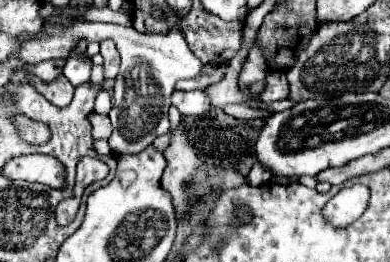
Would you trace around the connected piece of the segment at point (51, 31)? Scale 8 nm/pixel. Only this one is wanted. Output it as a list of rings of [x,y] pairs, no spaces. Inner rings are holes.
[[[81,21],[73,23],[71,27],[47,27],[37,33],[33,41],[27,41],[21,51],[17,51],[19,59],[23,59],[27,65],[47,61],[47,59],[65,59],[69,57],[71,47],[79,39],[87,41],[101,41],[101,39],[113,39],[117,45],[117,51],[121,55],[121,67],[119,75],[115,77],[115,93],[113,93],[113,109],[109,113],[113,133],[109,137],[111,151],[115,155],[125,153],[139,153],[147,149],[155,137],[169,133],[169,99],[173,93],[173,85],[177,79],[195,79],[201,75],[203,65],[193,55],[193,51],[187,47],[183,35],[173,27],[167,35],[143,35],[135,31],[133,27],[113,25],[113,23],[91,23]]]

